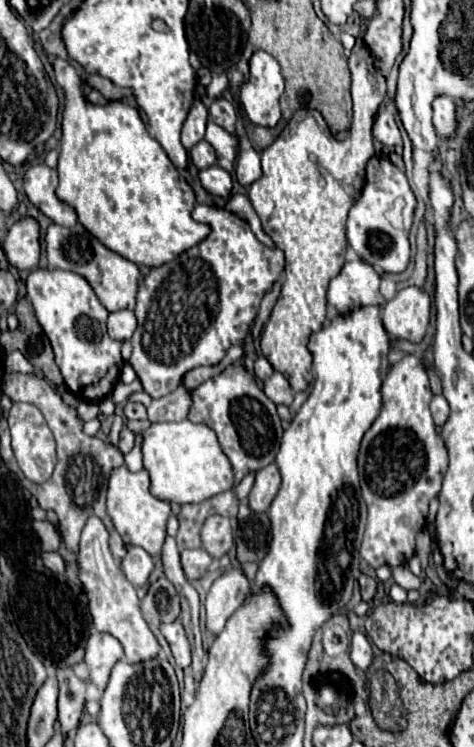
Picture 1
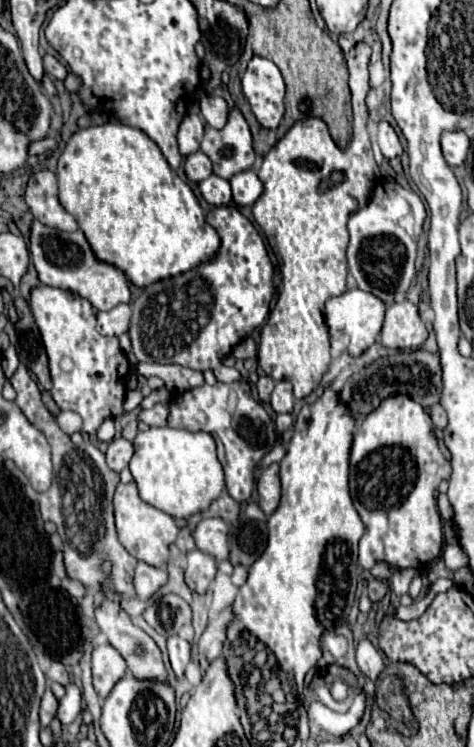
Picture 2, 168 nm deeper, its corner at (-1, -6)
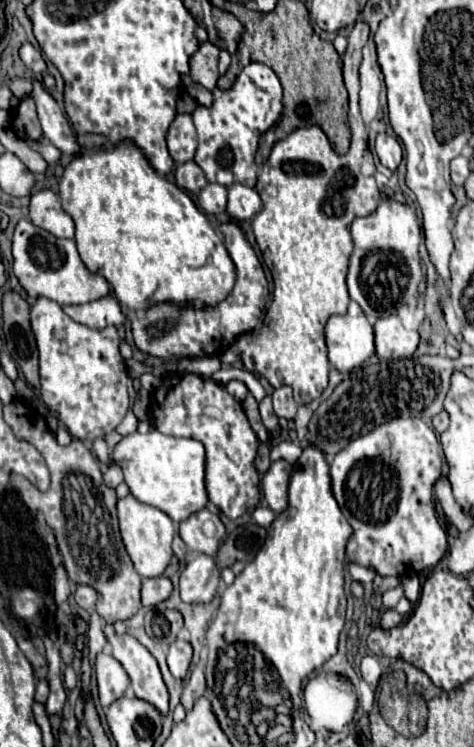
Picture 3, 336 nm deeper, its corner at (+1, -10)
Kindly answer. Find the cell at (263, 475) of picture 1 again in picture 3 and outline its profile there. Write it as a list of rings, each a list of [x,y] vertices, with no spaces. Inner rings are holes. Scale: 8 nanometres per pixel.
[[[278,460],[270,464],[268,472],[262,478],[264,500],[276,514],[280,514],[284,506],[288,506],[288,470],[292,470],[292,466],[284,460]]]

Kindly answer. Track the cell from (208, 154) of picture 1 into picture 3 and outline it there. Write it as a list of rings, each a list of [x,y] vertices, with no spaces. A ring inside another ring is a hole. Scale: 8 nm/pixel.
[[[190,160],[190,162],[176,166],[176,184],[182,190],[198,194],[208,184],[208,180],[206,180],[204,172],[200,170],[200,166],[194,160]]]

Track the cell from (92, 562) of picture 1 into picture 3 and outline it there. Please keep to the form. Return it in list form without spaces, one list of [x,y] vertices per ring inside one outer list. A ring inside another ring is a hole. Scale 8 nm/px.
[[[102,624],[104,636],[112,646],[112,656],[124,666],[130,676],[132,690],[138,698],[152,702],[162,714],[168,712],[168,690],[162,680],[156,658],[130,634],[118,636],[114,626]]]

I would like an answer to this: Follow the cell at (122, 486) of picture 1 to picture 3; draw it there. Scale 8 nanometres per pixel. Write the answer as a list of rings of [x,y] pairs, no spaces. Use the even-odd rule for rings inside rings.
[[[132,494],[118,500],[118,520],[120,520],[120,534],[124,546],[134,562],[136,572],[142,578],[160,576],[172,560],[172,538],[174,538],[172,520],[162,510],[138,502]]]

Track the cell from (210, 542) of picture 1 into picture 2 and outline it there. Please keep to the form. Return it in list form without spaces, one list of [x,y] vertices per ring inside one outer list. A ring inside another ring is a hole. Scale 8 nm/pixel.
[[[202,518],[194,528],[198,550],[214,556],[216,560],[228,558],[228,526],[222,518]]]

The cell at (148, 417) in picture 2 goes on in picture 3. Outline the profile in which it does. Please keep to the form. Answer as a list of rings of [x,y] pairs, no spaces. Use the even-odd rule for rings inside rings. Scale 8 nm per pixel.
[[[128,412],[128,416],[120,422],[120,426],[118,426],[116,430],[118,430],[120,434],[124,434],[124,436],[126,436],[126,434],[132,434],[132,432],[136,430],[136,426],[138,426],[138,420],[134,418],[134,414],[132,414],[132,412]]]

